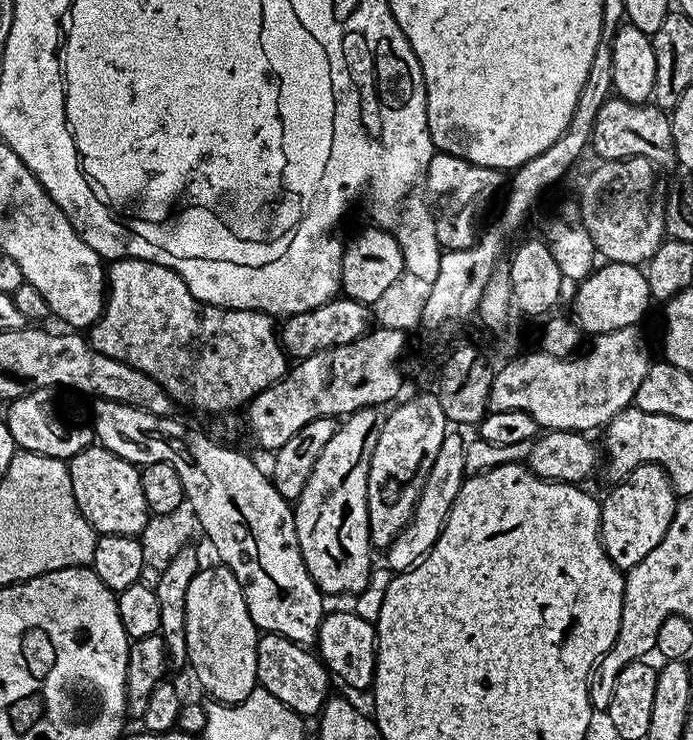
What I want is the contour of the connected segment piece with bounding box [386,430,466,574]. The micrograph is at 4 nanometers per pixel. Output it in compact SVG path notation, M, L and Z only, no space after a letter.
M449 431L448 435L445 436L442 450L438 450L438 458L434 458L434 466L428 472L426 482L422 486L410 522L401 530L398 538L394 538L394 542L386 550L386 556L388 556L386 564L393 573L407 572L408 569L423 560L425 554L429 552L440 536L440 531L444 529L444 523L450 514L454 498L458 498L458 490L464 485L466 479L464 472L466 440L465 437L460 437L456 432L459 431Z

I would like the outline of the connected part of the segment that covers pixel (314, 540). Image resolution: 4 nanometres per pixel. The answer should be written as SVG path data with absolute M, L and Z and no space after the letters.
M383 407L360 408L339 421L334 438L326 442L302 494L294 502L296 537L302 562L316 587L330 595L358 594L372 577L374 549L368 529L368 475L374 446L386 412Z

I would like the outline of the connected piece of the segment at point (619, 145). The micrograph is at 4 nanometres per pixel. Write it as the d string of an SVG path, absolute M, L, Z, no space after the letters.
M609 98L602 110L598 110L590 148L600 155L601 161L646 158L660 170L677 167L671 115L652 102L635 104L619 98Z

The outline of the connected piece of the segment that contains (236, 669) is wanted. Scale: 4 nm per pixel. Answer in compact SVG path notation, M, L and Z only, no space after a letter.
M221 564L201 567L191 579L186 594L186 640L188 664L199 684L217 703L237 704L257 687L257 642L259 629L250 618L241 584Z

